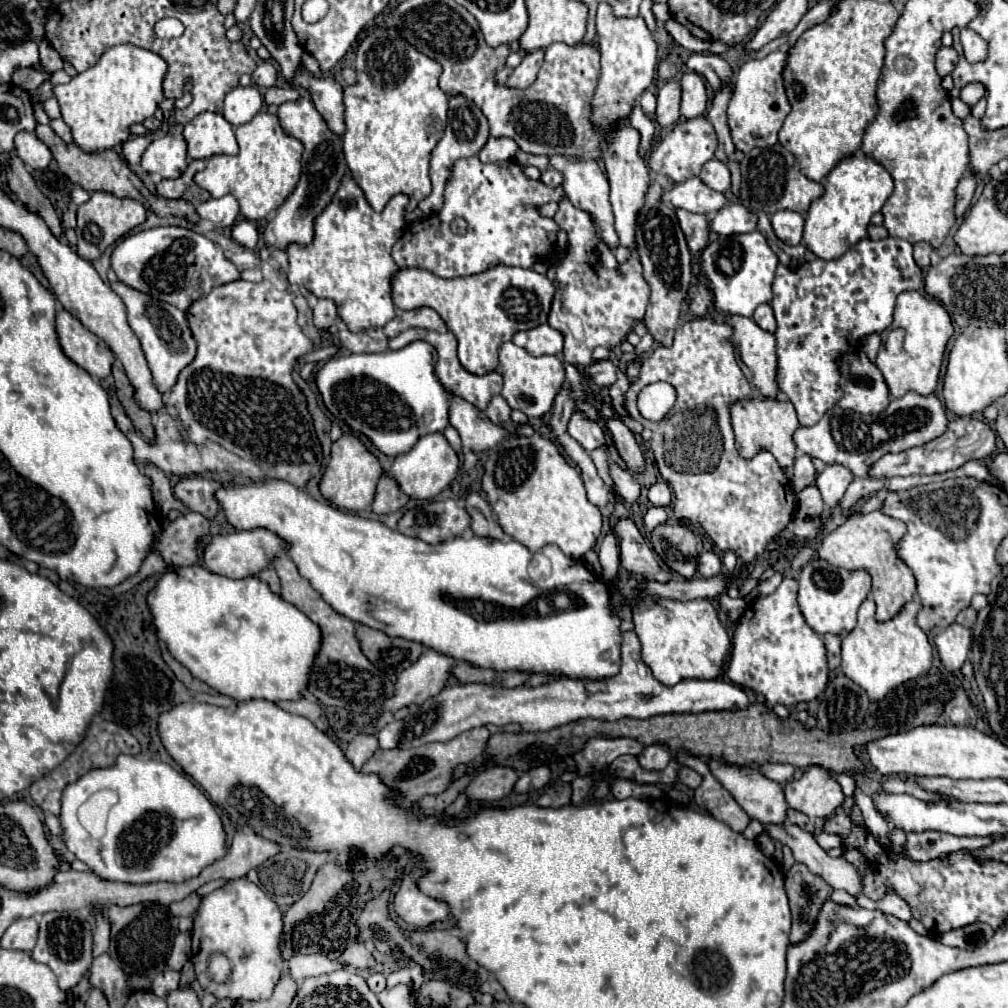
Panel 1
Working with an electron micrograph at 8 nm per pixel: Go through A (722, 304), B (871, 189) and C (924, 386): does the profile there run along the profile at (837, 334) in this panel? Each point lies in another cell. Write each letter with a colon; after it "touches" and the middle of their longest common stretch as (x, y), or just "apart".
A: touches (772, 283)
B: touches (843, 253)
C: touches (894, 306)

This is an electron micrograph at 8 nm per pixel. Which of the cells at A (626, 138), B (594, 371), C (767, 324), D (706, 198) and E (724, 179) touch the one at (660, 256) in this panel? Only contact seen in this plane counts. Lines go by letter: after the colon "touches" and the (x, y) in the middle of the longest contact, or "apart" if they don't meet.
A: touches (638, 214)
B: apart
C: apart
D: touches (665, 202)
E: apart

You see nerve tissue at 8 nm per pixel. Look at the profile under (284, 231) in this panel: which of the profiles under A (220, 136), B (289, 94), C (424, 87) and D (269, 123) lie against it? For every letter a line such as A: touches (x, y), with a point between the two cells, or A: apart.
A: apart
B: touches (289, 101)
C: touches (344, 156)
D: touches (301, 160)

